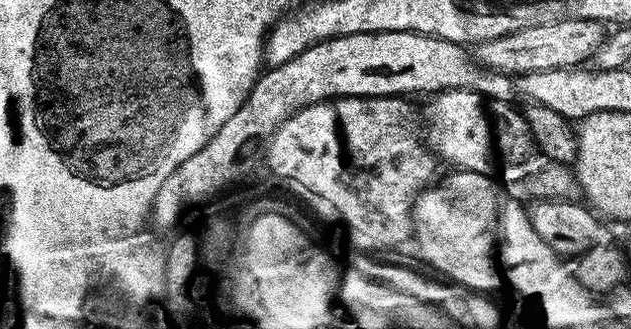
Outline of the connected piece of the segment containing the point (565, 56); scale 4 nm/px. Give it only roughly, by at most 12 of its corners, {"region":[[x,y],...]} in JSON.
{"region":[[562,17],[472,46],[490,73],[586,62],[602,22]]}

